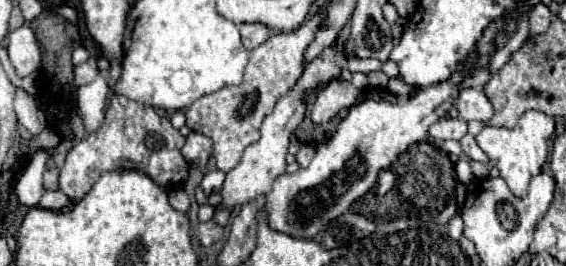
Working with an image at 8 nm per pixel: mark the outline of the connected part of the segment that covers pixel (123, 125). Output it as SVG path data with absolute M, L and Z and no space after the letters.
M113 95L111 105L105 115L105 125L83 137L67 155L65 165L61 167L59 189L69 195L71 201L81 201L101 173L133 167L147 173L159 187L169 183L179 183L187 179L189 165L181 157L181 147L185 145L183 135L169 123L167 117L159 117L153 107L135 103L123 95Z

